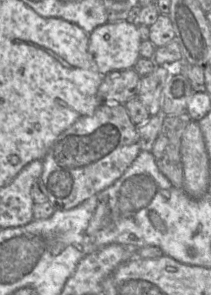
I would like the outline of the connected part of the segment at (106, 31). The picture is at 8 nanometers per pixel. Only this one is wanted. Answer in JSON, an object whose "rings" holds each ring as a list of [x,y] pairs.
{"rings":[[[126,20],[108,22],[98,26],[89,34],[88,50],[99,72],[106,75],[116,70],[133,69],[140,58],[141,43],[142,39],[136,24]]]}

